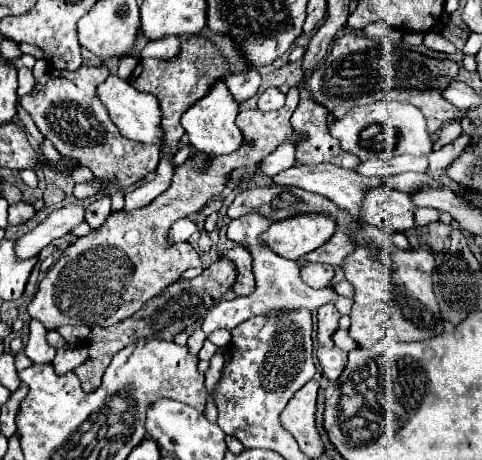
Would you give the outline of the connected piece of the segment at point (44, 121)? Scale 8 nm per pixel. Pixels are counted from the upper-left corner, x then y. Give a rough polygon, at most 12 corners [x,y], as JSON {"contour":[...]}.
{"contour":[[51,67],[21,97],[55,149],[129,187],[159,145],[119,135],[97,85],[105,67]]}

